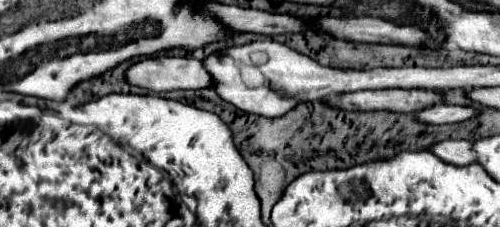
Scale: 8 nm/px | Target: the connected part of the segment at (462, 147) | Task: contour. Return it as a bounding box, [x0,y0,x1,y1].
[430,139,474,165]

